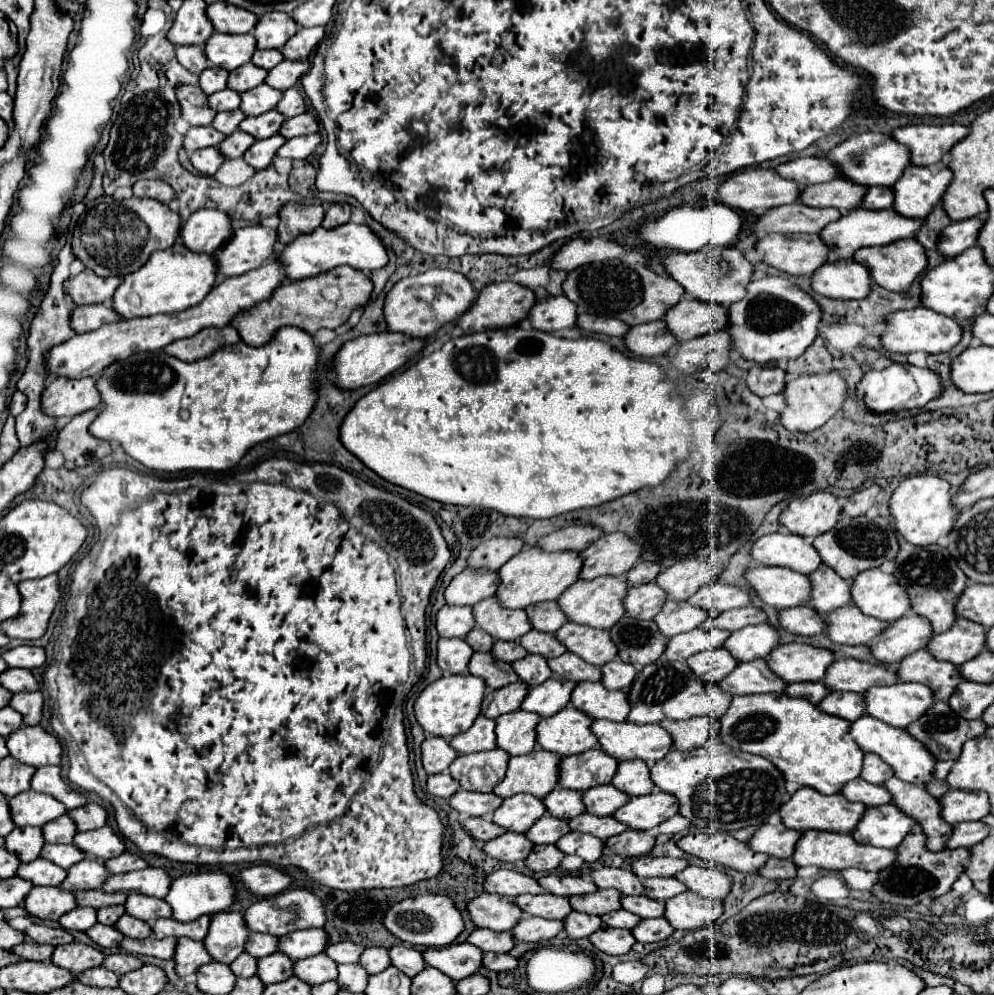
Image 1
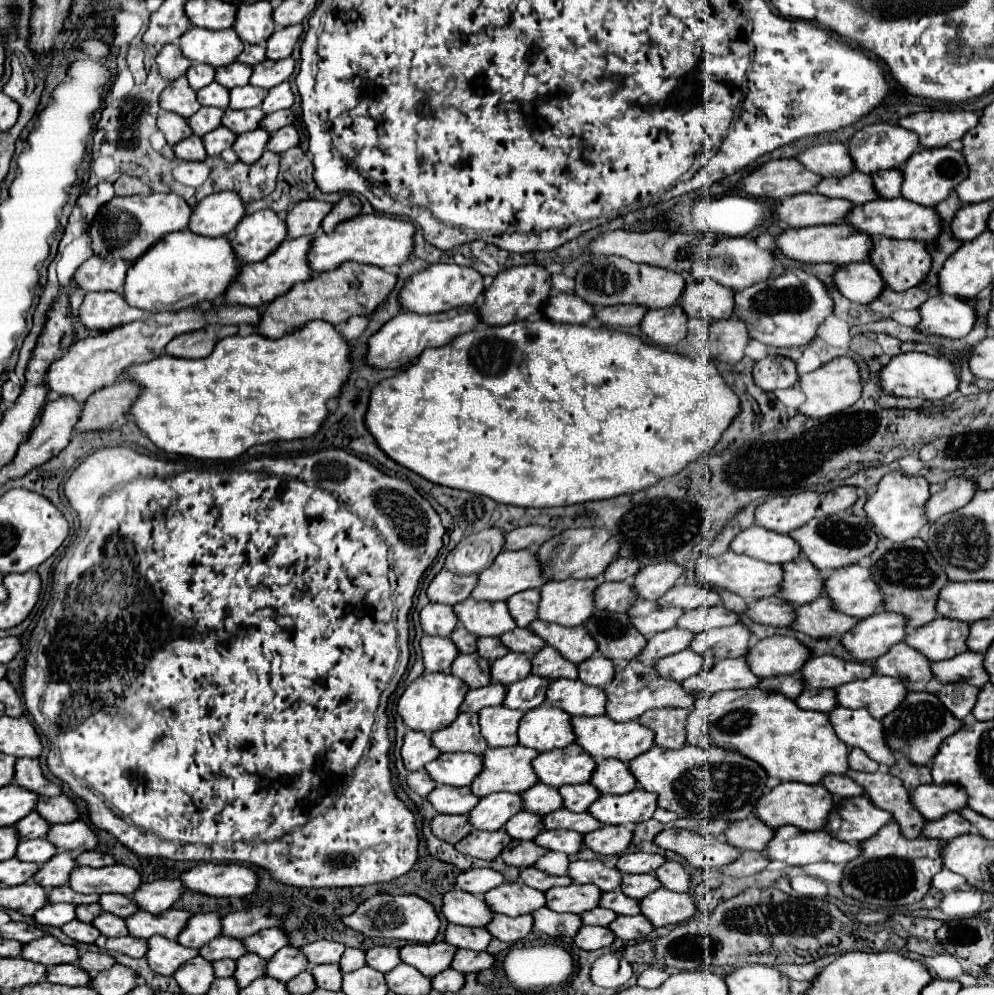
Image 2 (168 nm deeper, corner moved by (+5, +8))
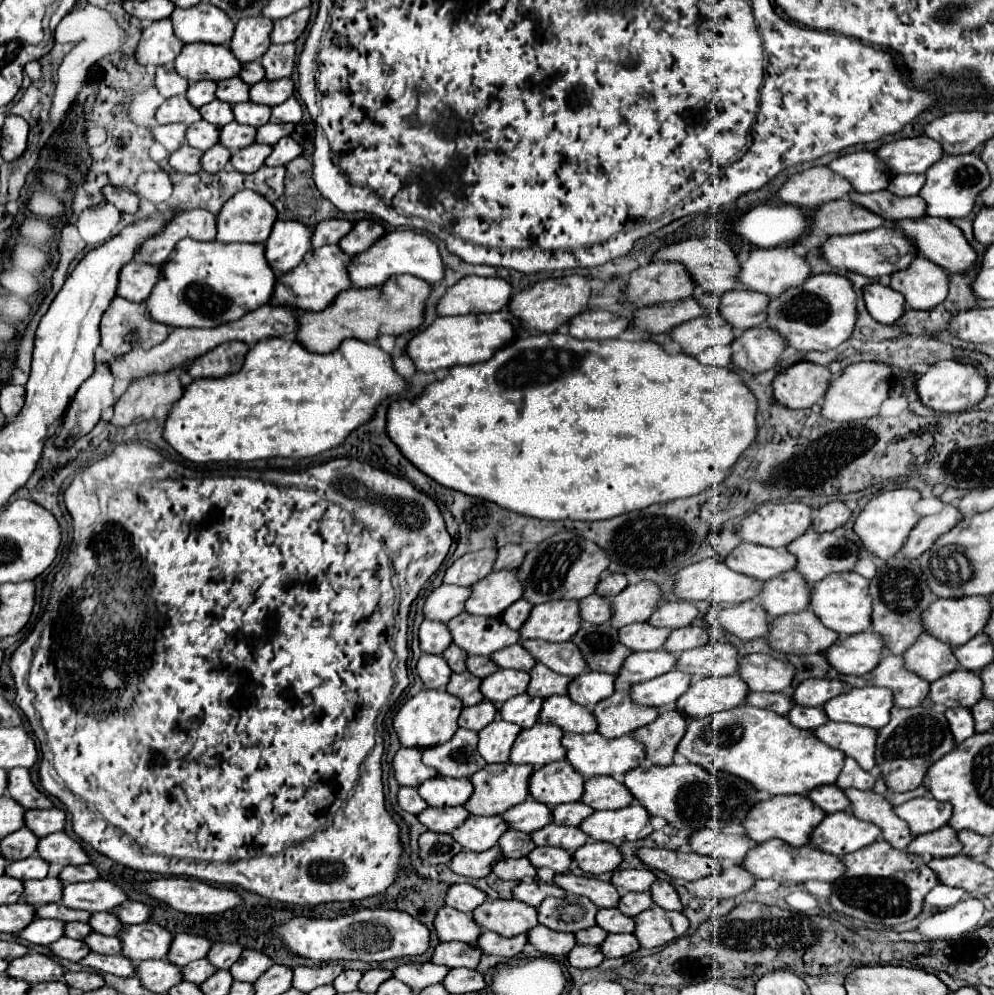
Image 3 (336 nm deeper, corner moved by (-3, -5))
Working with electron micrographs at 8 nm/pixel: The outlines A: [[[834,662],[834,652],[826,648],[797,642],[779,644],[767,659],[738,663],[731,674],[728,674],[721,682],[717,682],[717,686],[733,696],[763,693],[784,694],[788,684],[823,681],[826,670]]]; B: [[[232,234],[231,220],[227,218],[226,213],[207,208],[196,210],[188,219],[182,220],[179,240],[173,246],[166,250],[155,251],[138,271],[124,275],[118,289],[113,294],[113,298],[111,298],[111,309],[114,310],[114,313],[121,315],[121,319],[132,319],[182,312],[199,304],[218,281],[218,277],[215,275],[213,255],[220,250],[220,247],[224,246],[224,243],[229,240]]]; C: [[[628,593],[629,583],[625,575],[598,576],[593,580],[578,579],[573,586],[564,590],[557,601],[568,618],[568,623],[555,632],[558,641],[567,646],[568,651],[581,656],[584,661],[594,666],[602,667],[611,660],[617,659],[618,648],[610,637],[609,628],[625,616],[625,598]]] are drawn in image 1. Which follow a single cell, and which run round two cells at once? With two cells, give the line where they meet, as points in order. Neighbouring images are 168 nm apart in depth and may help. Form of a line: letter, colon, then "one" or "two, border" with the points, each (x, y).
A: two, border (767, 659), (769, 667), (787, 684)
B: two, border (179, 239), (187, 249), (212, 255)
C: two, border (568, 621), (591, 625), (595, 628), (608, 629)

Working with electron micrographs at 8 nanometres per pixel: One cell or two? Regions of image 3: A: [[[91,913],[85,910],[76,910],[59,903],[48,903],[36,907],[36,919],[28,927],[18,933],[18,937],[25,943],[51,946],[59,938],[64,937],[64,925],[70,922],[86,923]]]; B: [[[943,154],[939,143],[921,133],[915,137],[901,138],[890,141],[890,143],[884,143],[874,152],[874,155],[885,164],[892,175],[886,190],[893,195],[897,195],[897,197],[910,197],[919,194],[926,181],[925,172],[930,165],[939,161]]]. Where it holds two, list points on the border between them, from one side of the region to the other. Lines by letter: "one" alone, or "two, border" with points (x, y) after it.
A: two, border (36, 918), (56, 918), (65, 923)
B: two, border (923, 174), (899, 173), (892, 176)

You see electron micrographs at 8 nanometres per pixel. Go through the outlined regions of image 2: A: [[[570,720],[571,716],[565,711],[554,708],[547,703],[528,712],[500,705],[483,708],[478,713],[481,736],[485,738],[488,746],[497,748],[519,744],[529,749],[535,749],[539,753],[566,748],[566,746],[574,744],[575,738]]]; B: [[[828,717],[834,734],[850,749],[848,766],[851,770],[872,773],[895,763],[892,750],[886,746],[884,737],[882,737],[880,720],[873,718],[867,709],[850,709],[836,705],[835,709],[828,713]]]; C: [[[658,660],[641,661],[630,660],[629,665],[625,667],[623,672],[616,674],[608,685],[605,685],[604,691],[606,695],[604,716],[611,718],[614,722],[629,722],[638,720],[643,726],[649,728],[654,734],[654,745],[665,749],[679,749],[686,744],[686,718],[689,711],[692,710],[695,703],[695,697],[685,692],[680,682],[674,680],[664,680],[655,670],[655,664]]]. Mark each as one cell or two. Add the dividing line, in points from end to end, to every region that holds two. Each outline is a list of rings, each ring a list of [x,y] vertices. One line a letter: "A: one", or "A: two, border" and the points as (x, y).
A: two, border (525, 712), (517, 725), (518, 743)
B: two, border (850, 749), (852, 747), (862, 749), (883, 767)
C: two, border (688, 711), (684, 707), (674, 706), (652, 708), (647, 709), (638, 719)

